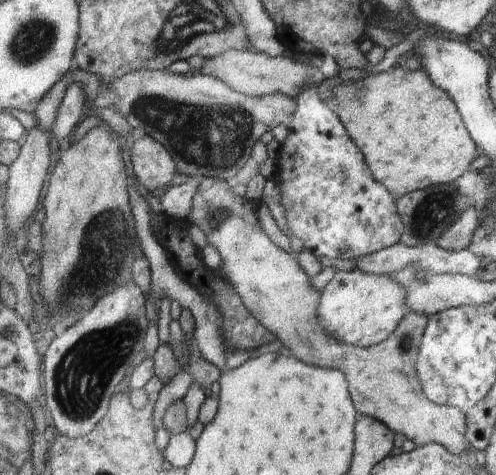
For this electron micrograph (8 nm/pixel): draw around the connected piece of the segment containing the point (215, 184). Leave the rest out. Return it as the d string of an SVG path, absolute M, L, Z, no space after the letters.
M203 178L190 221L206 234L210 245L220 249L224 274L256 320L276 334L290 351L290 356L300 362L343 371L356 410L362 417L379 420L396 434L404 434L416 447L436 443L447 447L453 455L463 457L470 450L466 439L466 414L459 408L432 402L424 394L418 379L417 354L430 318L408 310L390 337L369 347L347 345L330 336L318 316L321 291L310 286L308 276L296 260L272 242L250 204L246 204L242 197L234 198L231 188L231 182L227 180Z

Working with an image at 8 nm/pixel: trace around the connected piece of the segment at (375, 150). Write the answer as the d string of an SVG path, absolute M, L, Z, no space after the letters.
M405 66L391 67L387 71L340 86L332 99L333 109L343 123L350 138L365 154L368 166L376 180L395 197L437 184L452 184L467 173L470 162L476 156L476 144L454 106L455 101L446 91L436 86L424 69L409 72Z

